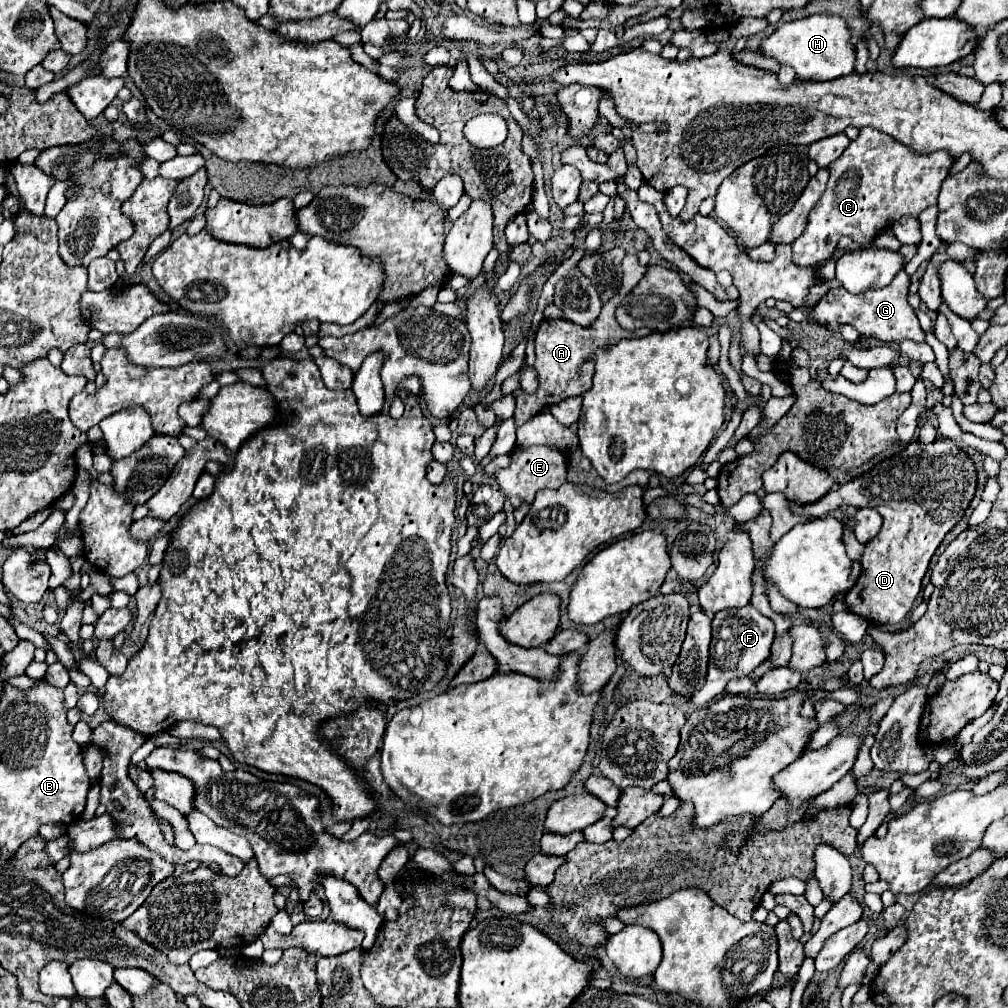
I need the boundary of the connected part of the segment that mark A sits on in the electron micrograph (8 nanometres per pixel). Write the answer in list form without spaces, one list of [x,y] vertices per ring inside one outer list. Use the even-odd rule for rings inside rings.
[[[626,256],[622,262],[622,288],[620,288],[620,292],[616,296],[612,296],[608,302],[604,302],[600,316],[588,328],[576,326],[574,322],[564,320],[564,318],[542,320],[538,334],[536,334],[536,364],[534,364],[540,384],[538,384],[536,394],[526,394],[524,390],[514,390],[514,394],[516,394],[516,410],[514,410],[516,426],[522,426],[524,422],[528,422],[542,406],[558,404],[570,396],[580,396],[584,390],[588,390],[588,386],[592,386],[594,362],[588,362],[586,358],[598,346],[618,342],[620,338],[640,338],[640,336],[646,336],[650,332],[648,328],[640,328],[636,332],[624,330],[614,318],[614,308],[618,306],[618,302],[622,302],[627,296],[628,290],[632,290],[632,286],[636,286],[636,282],[642,278],[642,274],[644,274],[644,266],[640,266],[638,258]]]

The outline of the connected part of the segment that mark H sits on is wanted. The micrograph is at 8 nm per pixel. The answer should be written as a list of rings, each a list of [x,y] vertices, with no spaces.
[[[814,14],[786,22],[776,32],[762,38],[758,52],[778,60],[784,66],[794,68],[798,80],[824,82],[854,72],[854,46],[850,42],[850,30],[838,16]]]

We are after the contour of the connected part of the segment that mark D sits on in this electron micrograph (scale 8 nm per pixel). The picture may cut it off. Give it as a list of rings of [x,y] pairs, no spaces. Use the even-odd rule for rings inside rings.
[[[914,438],[906,450],[898,452],[892,458],[882,460],[880,464],[876,464],[870,472],[862,474],[860,478],[854,478],[848,484],[844,484],[836,490],[830,490],[818,502],[790,504],[790,510],[794,514],[804,514],[804,516],[810,514],[810,516],[820,518],[826,512],[836,510],[842,504],[850,504],[856,508],[870,506],[882,514],[882,518],[884,518],[882,530],[872,542],[868,542],[864,546],[864,554],[860,560],[862,574],[860,574],[858,582],[854,584],[854,588],[846,594],[846,608],[852,614],[862,616],[870,624],[884,628],[884,626],[900,624],[906,618],[906,614],[910,612],[910,608],[922,588],[922,578],[928,570],[932,554],[936,552],[936,548],[940,546],[944,536],[954,528],[954,524],[964,516],[964,510],[968,508],[968,504],[974,496],[974,490],[976,490],[976,470],[964,450],[960,450],[954,442],[946,442],[946,440],[936,440],[928,446],[922,446]]]

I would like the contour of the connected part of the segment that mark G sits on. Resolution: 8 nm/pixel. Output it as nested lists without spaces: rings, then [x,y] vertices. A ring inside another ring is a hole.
[[[900,270],[896,278],[886,288],[880,288],[880,290],[870,290],[864,294],[850,294],[844,288],[830,290],[814,306],[810,320],[826,324],[828,328],[834,328],[834,330],[838,330],[840,324],[850,324],[858,332],[876,332],[876,338],[886,340],[886,342],[900,342],[904,338],[910,338],[914,342],[924,342],[926,334],[922,332],[918,318],[908,304],[908,284],[910,284],[908,274]]]

